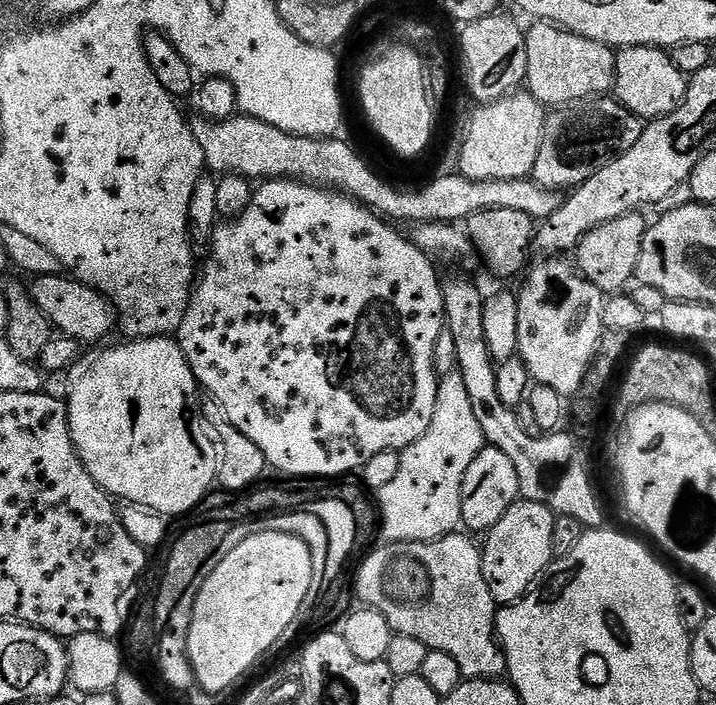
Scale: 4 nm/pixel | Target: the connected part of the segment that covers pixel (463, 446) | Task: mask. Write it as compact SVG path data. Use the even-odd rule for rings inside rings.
M455 370L436 386L434 418L426 434L418 438L400 455L398 474L378 490L380 512L384 515L384 537L388 542L438 540L453 535L461 527L462 478L470 470L470 462L486 446L482 426L470 407L470 397L462 374Z

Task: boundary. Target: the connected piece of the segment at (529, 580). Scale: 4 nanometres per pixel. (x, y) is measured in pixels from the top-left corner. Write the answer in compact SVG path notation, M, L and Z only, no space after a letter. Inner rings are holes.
M521 498L512 504L510 510L506 510L506 514L502 514L498 523L486 533L485 540L488 541L482 544L484 577L492 599L497 605L515 604L517 600L531 592L537 581L547 573L554 559L552 543L556 540L556 523L558 523L557 517L545 504Z

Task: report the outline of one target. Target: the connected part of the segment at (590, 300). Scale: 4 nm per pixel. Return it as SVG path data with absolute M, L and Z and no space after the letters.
M540 258L536 265L527 269L528 277L518 288L518 346L519 359L528 367L529 377L537 384L550 386L559 396L571 398L583 384L587 368L591 366L603 336L604 301L606 293L598 290L590 281L574 271L573 265L564 258Z

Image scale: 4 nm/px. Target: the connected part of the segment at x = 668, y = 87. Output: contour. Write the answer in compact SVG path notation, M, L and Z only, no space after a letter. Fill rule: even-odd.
M622 48L616 52L615 99L645 122L669 116L686 98L689 77L680 72L662 48Z

